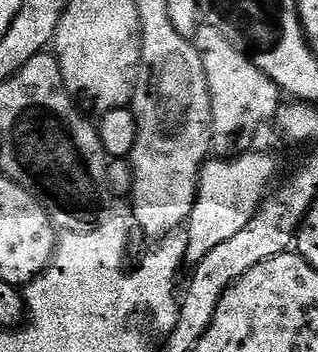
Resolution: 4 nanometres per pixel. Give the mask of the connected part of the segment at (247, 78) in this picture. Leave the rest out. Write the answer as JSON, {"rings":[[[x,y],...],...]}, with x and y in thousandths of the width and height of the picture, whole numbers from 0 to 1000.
{"rings":[[[638,68],[604,108],[642,179],[642,213],[654,224],[654,270],[667,304],[667,349],[676,392],[698,401],[761,401],[786,389],[824,355],[824,332],[871,335],[881,321],[881,256],[871,241],[777,168],[679,77]]]}

